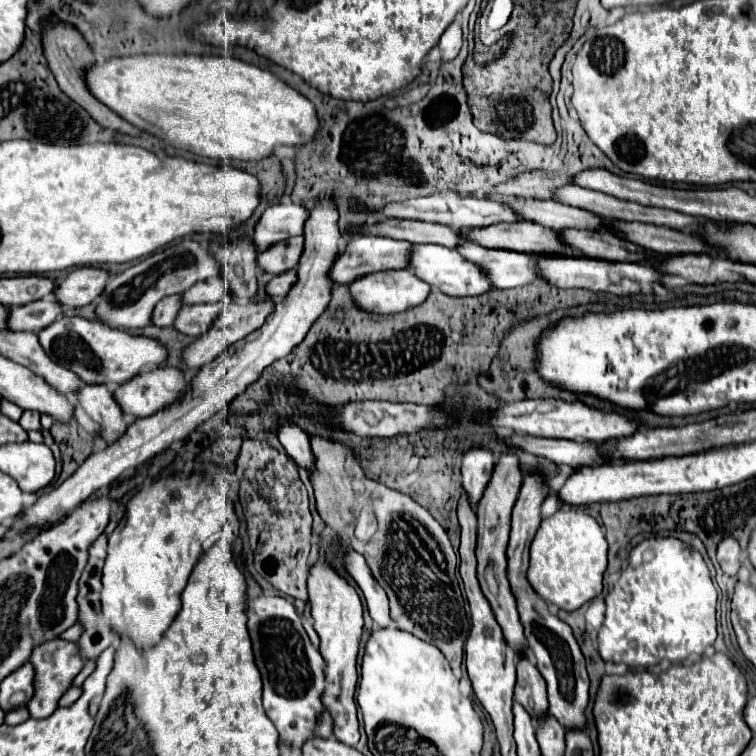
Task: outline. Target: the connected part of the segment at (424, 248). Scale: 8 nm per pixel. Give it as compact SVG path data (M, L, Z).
M413 244L413 254L409 254L409 270L417 274L423 282L429 282L433 288L449 294L449 296L477 296L491 290L483 270L461 258L447 246L433 246L433 244Z

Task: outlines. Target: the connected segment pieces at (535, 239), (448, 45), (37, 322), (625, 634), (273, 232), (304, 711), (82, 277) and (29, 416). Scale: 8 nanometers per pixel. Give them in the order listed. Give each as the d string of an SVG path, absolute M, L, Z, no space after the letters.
M513 222L513 224L493 224L481 228L459 230L461 238L485 246L485 248L503 248L517 252L553 252L563 254L565 246L559 242L557 232L551 228L543 228L531 222Z
M453 22L441 36L439 40L439 50L441 50L441 60L449 62L453 60L459 50L461 50L461 28L457 22Z
M41 298L37 302L29 302L25 306L19 308L11 308L9 314L9 328L11 330L31 330L31 332L39 332L45 326L53 324L65 308L57 306L57 302L53 302L53 298Z
M649 538L649 540L643 540L637 548L633 548L633 552L629 554L629 564L627 564L627 570L623 570L621 578L615 582L613 590L605 596L605 604L607 604L607 612L605 612L605 622L599 630L599 654L603 660L607 662L625 662L627 666L653 666L653 664L659 664L661 660L669 660L669 662L681 662L685 660L687 656L691 654L703 654L707 646L713 646L715 638L717 638L717 622L715 622L715 612L717 612L717 590L711 582L711 576L709 576L709 568L703 560L703 556L699 552L691 552L689 546L677 538Z
M275 204L265 208L263 216L255 224L255 234L253 234L257 254L281 242L283 238L303 234L303 224L307 216L309 212L303 206L295 204Z
M257 596L247 602L247 628L253 642L255 664L263 678L263 706L279 732L281 742L301 748L309 736L317 714L323 710L321 694L325 688L323 658L303 630L295 606L283 596Z
M91 266L79 268L71 272L69 278L57 286L55 298L63 306L73 306L73 308L91 304L103 294L109 276L113 274L105 268L91 268Z
M23 410L23 416L19 420L19 424L25 428L25 430L41 430L41 424L39 424L39 416L35 410Z

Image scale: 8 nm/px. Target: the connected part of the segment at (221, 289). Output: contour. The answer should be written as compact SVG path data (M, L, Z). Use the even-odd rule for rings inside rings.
M209 278L197 282L183 294L185 304L203 304L203 302L225 302L229 304L229 292L225 290L225 278Z

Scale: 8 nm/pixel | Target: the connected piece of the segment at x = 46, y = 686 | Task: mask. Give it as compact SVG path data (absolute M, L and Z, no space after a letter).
M55 638L55 640L49 640L49 642L37 646L33 650L29 662L35 666L35 696L29 700L27 708L35 720L43 720L55 712L57 700L71 686L71 680L81 672L83 658L79 656L77 642L65 642L61 638Z

